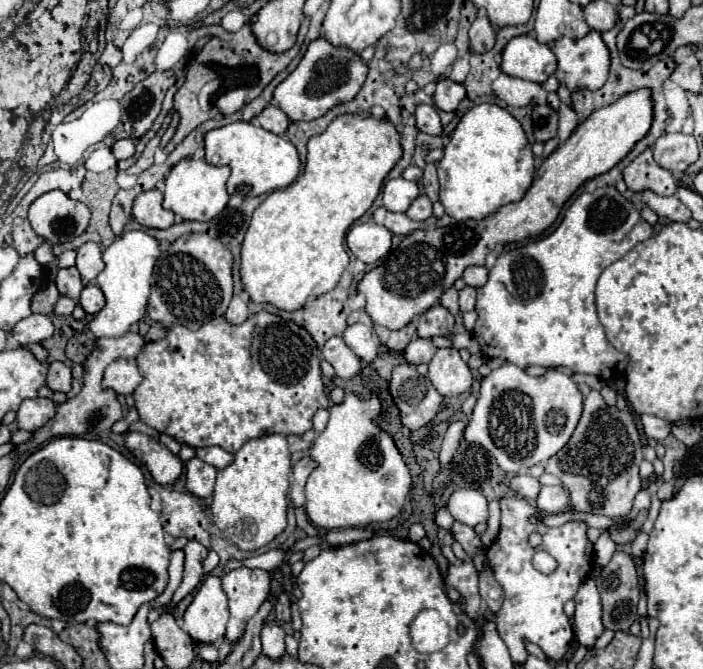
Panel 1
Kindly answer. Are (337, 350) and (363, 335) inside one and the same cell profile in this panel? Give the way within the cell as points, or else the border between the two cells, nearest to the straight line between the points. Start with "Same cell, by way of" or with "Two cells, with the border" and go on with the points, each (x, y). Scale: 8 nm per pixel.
Two cells, with the border (342, 335), (346, 346), (363, 363)

